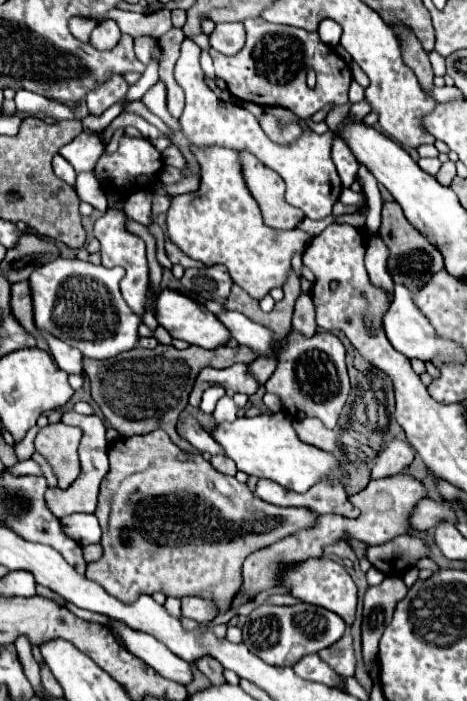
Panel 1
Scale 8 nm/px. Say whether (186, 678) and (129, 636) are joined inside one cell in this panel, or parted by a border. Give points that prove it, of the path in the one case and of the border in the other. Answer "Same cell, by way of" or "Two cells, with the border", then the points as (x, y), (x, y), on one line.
Same cell, by way of (182, 675)

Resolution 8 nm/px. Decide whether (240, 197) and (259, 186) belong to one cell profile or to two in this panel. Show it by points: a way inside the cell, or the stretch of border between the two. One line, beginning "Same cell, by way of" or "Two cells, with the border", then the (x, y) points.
Two cells, with the border (238, 151), (239, 163), (246, 186), (252, 198), (256, 200), (260, 207), (264, 224), (276, 230), (293, 230), (297, 228)

